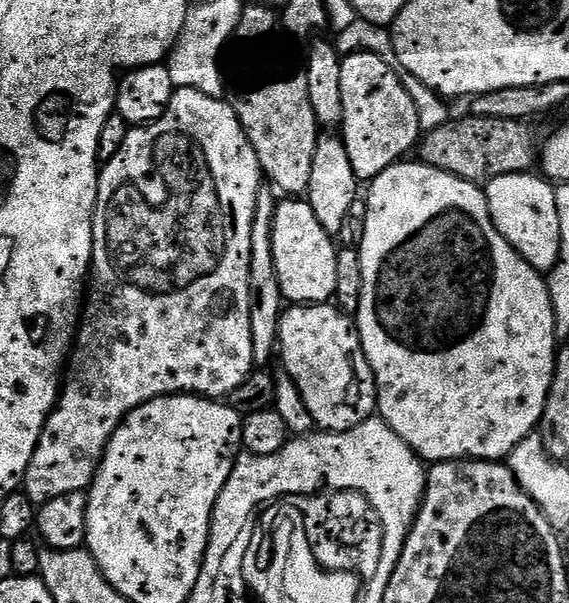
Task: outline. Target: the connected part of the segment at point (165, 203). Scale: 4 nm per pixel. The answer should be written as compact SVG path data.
M178 88L175 89L172 100L170 101L170 107L166 109L164 116L160 116L155 122L147 125L127 129L126 139L120 148L120 152L116 152L116 156L112 156L112 160L101 167L98 176L98 199L94 207L92 207L92 275L94 274L94 287L91 290L89 287L88 297L84 302L84 313L80 319L80 325L76 330L76 341L72 347L72 353L69 355L68 365L64 370L64 381L60 386L57 403L50 414L50 419L46 422L45 428L42 429L42 435L37 446L34 447L34 455L26 469L24 492L36 504L47 502L56 496L64 496L68 492L76 492L77 490L85 491L90 483L94 481L94 476L98 472L98 466L102 463L102 458L106 454L106 445L110 443L110 437L114 435L118 425L125 420L126 415L132 413L136 408L140 408L145 402L151 402L153 398L163 398L166 394L196 394L200 398L222 400L229 396L233 390L240 388L240 384L244 384L244 380L255 369L254 353L252 352L252 320L250 319L250 223L246 220L241 222L240 219L233 218L230 214L213 214L210 210L221 208L222 197L226 194L226 190L222 186L230 186L237 180L238 162L251 162L251 164L254 164L257 163L257 160L256 152L252 148L252 144L248 140L248 136L236 116L233 105L229 101L222 98L213 98L204 92L193 90L192 88Z

